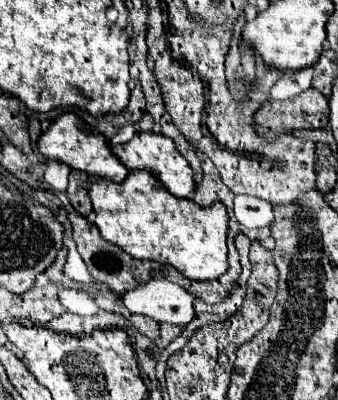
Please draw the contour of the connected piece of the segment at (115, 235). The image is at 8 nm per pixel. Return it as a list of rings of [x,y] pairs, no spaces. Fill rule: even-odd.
[[[130,170],[126,180],[120,184],[94,178],[88,194],[96,210],[96,226],[102,236],[120,246],[132,258],[170,264],[192,280],[214,280],[228,270],[228,212],[220,200],[202,208],[188,198],[176,198],[148,170]]]

